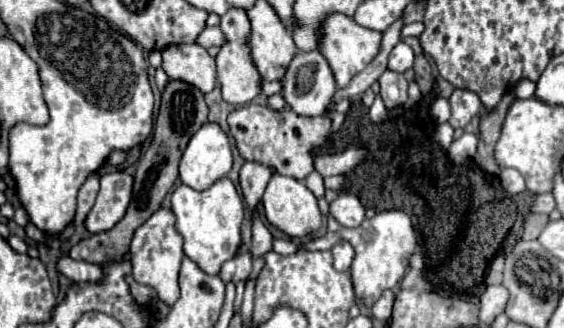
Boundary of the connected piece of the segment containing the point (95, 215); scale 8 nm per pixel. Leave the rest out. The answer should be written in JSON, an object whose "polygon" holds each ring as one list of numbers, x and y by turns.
{"polygon":[[114,171,100,177,100,193,92,211,86,217,86,229,90,233,110,231,122,215,126,215,132,197,132,175,126,171]]}

